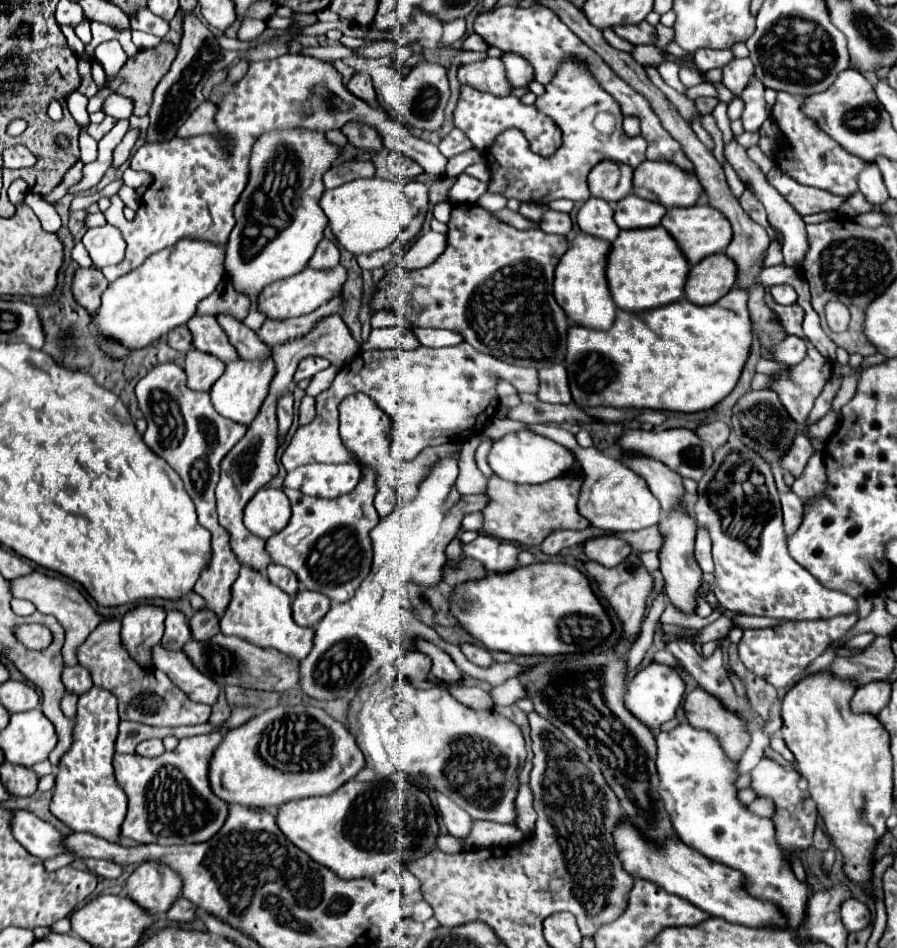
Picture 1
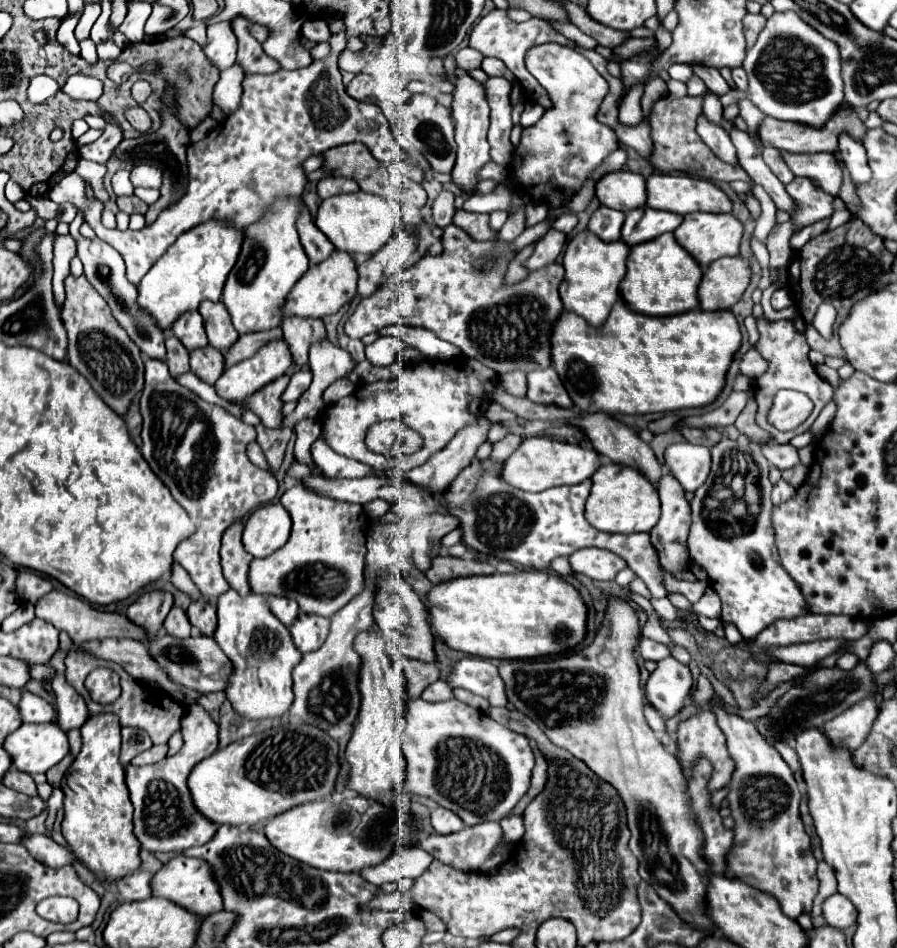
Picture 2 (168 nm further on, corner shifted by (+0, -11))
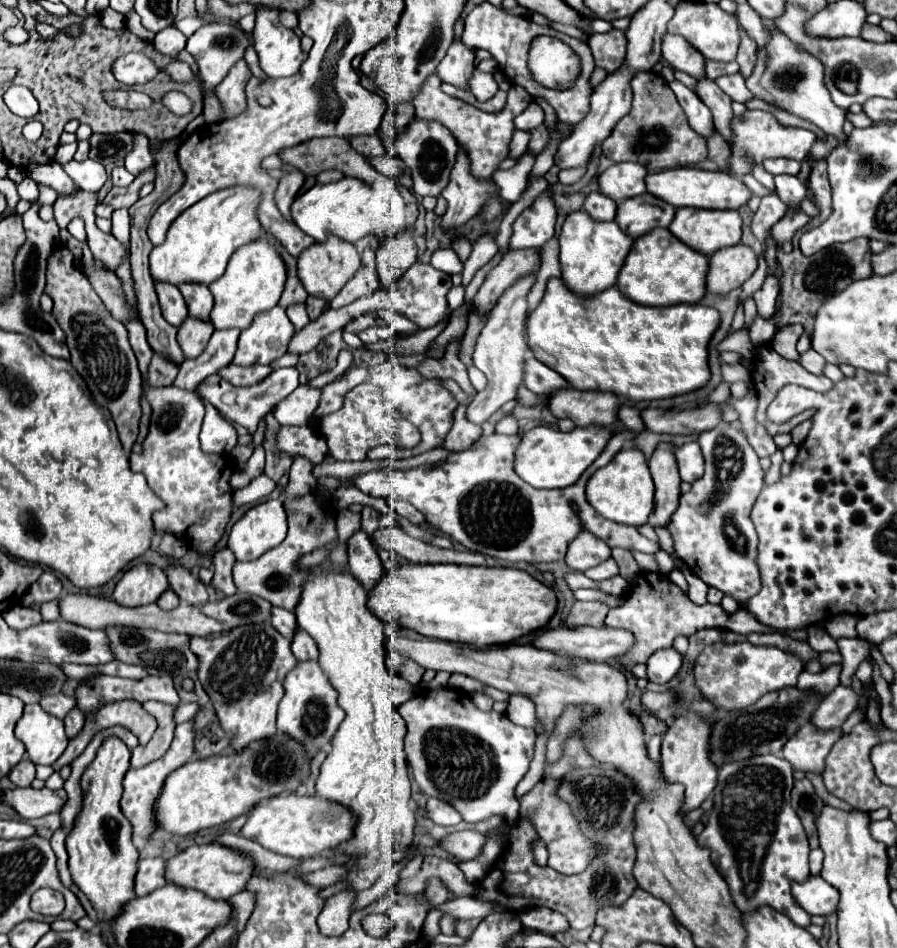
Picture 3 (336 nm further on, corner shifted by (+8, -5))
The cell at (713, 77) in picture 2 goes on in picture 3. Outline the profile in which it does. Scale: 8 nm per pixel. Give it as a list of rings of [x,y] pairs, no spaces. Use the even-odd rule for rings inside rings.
[[[666,34],[662,38],[662,56],[678,70],[690,74],[690,76],[704,76],[704,56],[688,44],[682,36],[676,34]]]

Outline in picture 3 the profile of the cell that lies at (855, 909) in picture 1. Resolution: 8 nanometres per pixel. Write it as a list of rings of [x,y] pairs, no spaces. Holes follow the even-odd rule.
[[[812,874],[804,882],[792,882],[792,896],[808,914],[828,916],[830,912],[836,912],[838,906],[836,888]]]

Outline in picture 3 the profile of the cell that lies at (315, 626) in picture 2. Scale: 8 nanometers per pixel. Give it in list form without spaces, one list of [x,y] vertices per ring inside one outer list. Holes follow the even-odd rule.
[[[298,628],[298,632],[292,638],[292,652],[298,660],[318,660],[318,656],[320,656],[316,642],[302,628]]]

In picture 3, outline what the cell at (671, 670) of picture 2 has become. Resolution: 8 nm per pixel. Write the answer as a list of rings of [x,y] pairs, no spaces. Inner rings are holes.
[[[662,648],[648,658],[648,680],[652,682],[668,682],[676,676],[682,666],[682,654],[674,648]]]

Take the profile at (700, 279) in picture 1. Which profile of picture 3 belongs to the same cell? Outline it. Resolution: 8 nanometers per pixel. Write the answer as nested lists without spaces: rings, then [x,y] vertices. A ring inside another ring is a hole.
[[[746,244],[722,248],[710,256],[708,290],[716,294],[740,288],[758,268],[758,256]]]

